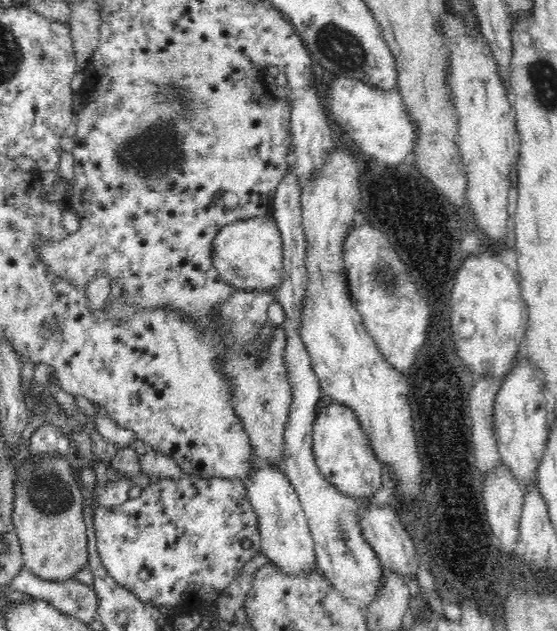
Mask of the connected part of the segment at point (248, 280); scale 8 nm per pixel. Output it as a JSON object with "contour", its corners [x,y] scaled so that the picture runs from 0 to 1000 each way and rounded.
{"contour":[[[488,339],[476,344],[451,344],[436,350],[425,350],[397,361],[384,374],[381,384],[381,414],[390,426],[391,436],[400,445],[411,448],[427,460],[445,461],[487,461],[490,468],[499,461],[501,452],[506,448],[506,374],[497,358],[496,349]]]}

